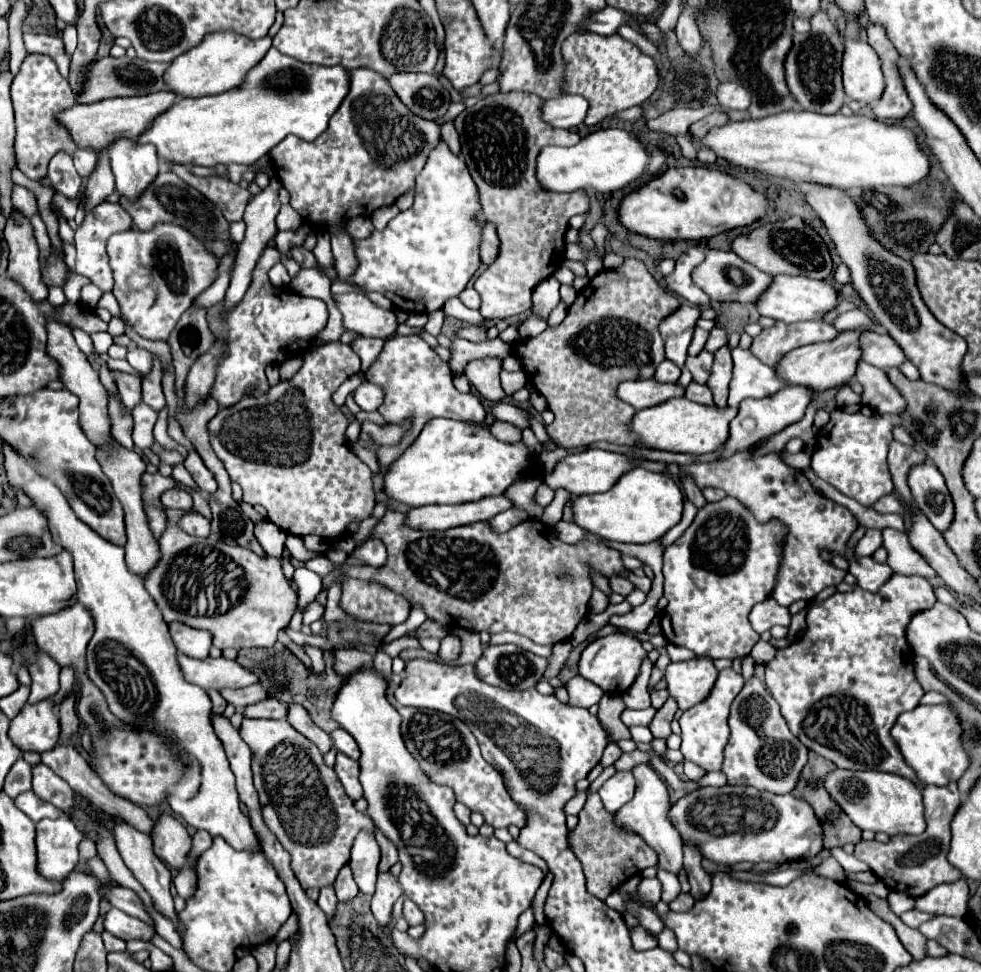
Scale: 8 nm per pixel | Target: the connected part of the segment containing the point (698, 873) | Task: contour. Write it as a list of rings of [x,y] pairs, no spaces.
[[[685,842],[683,850],[685,850],[685,872],[691,884],[691,896],[695,900],[701,900],[711,892],[711,876],[701,866],[701,854],[693,844]]]

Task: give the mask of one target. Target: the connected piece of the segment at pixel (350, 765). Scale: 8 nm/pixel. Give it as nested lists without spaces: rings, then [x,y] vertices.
[[[337,752],[335,756],[335,772],[341,780],[341,784],[345,786],[345,792],[357,800],[363,796],[361,784],[359,784],[359,762],[349,760],[349,756],[341,756],[341,752]]]

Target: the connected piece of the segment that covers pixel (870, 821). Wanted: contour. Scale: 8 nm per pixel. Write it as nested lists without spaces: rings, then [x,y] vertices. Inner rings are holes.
[[[837,768],[827,774],[825,788],[835,798],[835,802],[847,812],[853,824],[861,830],[885,832],[891,838],[899,834],[921,834],[925,830],[921,790],[903,776],[887,772],[853,772]]]

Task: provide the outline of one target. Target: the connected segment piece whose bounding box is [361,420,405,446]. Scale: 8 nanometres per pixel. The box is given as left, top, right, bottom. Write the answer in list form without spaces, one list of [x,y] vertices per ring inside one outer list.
[[[363,420],[361,422],[361,430],[369,432],[375,440],[375,444],[397,444],[405,432],[403,426],[395,426],[395,424],[387,424],[387,426],[377,426],[369,420]]]

